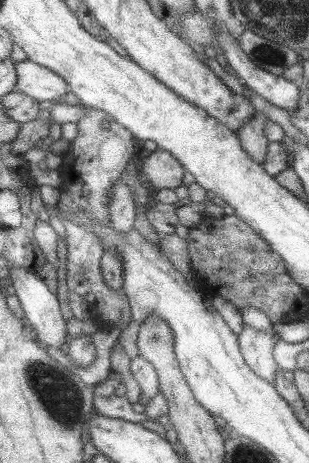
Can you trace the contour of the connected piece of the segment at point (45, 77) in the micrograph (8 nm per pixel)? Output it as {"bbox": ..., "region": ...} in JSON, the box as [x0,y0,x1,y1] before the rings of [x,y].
{"bbox":[16,59,72,101],"region":[[[29,59],[16,62],[17,91],[26,93],[37,101],[61,99],[72,91],[69,82],[55,71]]]}

